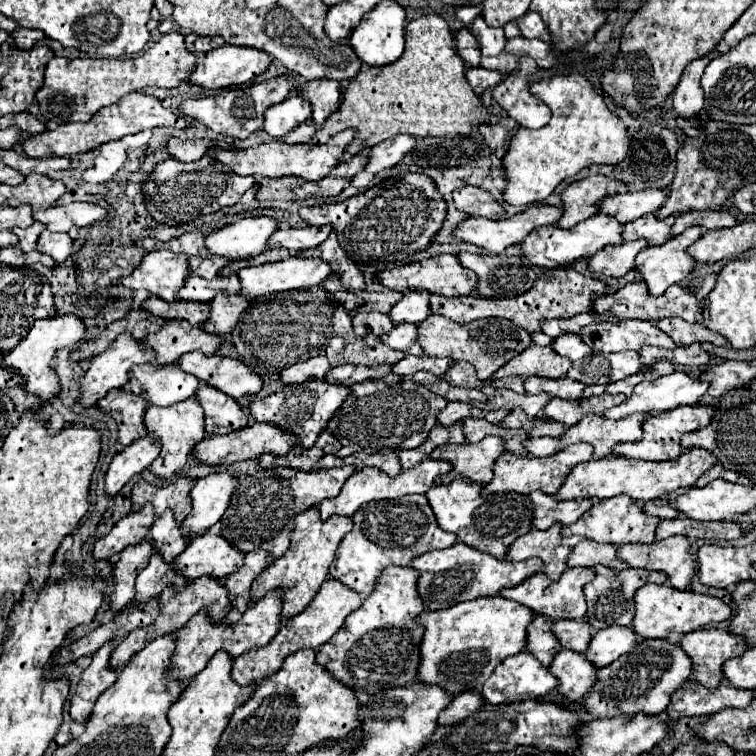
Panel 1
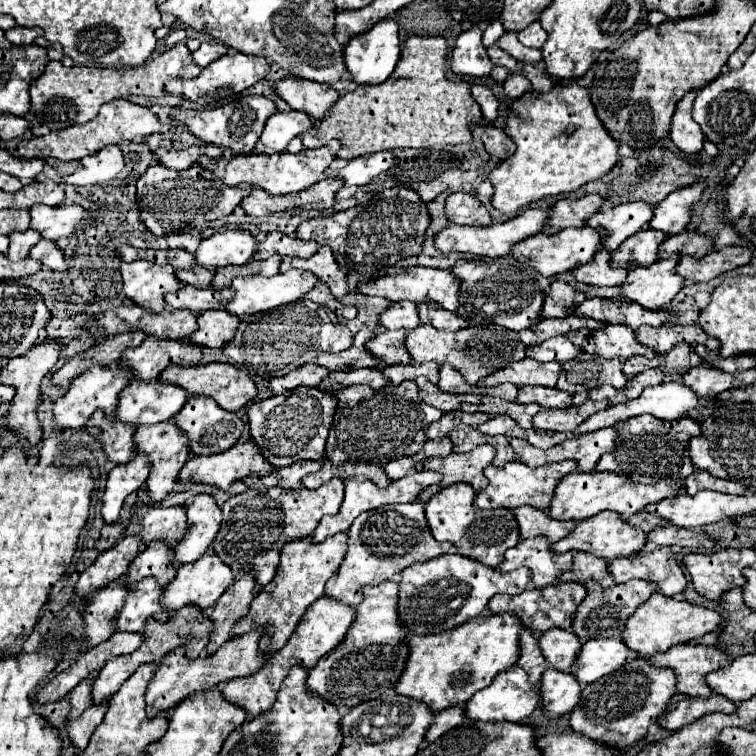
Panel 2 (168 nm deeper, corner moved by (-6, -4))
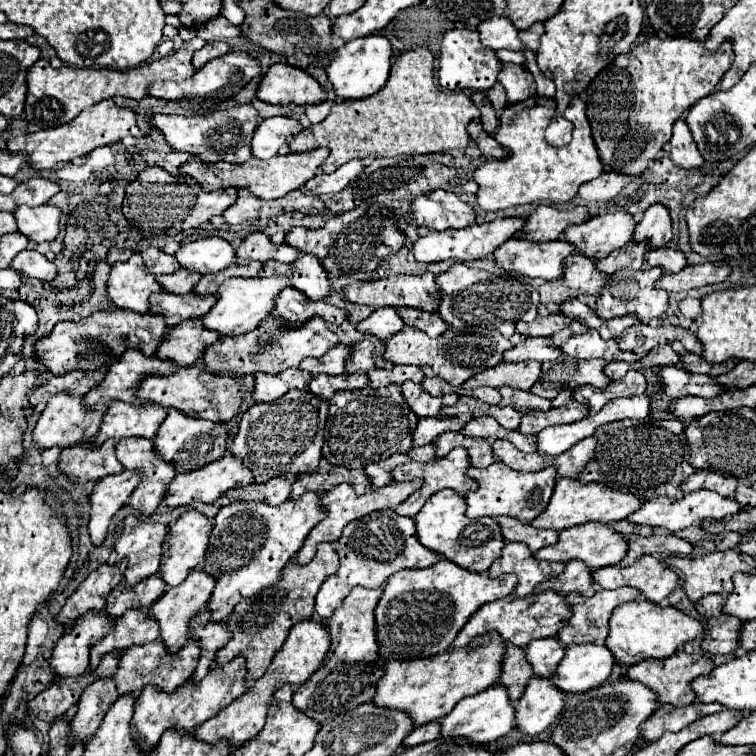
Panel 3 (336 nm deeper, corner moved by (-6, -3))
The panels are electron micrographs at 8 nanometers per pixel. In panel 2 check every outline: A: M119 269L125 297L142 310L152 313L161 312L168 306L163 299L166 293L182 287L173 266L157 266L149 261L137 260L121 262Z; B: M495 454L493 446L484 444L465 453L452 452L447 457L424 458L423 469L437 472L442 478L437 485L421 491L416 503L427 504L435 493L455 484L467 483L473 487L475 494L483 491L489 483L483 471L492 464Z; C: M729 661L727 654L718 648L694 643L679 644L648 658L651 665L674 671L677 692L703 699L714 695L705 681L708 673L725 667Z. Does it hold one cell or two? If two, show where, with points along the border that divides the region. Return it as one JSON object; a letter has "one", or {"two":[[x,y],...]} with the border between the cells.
{"A":"one","B":"one","C":"one"}

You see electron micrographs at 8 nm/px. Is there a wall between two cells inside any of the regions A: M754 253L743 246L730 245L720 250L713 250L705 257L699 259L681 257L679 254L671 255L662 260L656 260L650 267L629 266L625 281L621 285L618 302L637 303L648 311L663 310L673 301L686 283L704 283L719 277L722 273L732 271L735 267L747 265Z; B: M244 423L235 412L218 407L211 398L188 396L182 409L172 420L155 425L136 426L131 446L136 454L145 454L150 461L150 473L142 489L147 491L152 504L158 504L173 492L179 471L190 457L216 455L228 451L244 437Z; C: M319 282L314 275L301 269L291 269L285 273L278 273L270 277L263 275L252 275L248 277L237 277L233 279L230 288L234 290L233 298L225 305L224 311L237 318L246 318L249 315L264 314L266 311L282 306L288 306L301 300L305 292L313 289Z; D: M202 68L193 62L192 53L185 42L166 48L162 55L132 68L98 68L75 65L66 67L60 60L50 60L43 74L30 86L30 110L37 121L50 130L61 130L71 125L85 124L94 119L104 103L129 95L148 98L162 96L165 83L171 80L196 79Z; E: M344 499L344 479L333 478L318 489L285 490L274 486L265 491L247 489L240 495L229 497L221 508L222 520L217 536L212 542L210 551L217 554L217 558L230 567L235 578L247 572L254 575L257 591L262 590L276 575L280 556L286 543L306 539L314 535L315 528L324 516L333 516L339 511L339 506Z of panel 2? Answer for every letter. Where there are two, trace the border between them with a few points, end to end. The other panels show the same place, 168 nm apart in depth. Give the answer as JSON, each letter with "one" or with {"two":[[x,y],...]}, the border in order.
{"A":{"two":[[681,257],[676,262],[673,270],[687,282]]},"B":{"two":[[172,420],[171,422],[185,436],[186,445],[191,456]]},"C":"one","D":"one","E":"one"}

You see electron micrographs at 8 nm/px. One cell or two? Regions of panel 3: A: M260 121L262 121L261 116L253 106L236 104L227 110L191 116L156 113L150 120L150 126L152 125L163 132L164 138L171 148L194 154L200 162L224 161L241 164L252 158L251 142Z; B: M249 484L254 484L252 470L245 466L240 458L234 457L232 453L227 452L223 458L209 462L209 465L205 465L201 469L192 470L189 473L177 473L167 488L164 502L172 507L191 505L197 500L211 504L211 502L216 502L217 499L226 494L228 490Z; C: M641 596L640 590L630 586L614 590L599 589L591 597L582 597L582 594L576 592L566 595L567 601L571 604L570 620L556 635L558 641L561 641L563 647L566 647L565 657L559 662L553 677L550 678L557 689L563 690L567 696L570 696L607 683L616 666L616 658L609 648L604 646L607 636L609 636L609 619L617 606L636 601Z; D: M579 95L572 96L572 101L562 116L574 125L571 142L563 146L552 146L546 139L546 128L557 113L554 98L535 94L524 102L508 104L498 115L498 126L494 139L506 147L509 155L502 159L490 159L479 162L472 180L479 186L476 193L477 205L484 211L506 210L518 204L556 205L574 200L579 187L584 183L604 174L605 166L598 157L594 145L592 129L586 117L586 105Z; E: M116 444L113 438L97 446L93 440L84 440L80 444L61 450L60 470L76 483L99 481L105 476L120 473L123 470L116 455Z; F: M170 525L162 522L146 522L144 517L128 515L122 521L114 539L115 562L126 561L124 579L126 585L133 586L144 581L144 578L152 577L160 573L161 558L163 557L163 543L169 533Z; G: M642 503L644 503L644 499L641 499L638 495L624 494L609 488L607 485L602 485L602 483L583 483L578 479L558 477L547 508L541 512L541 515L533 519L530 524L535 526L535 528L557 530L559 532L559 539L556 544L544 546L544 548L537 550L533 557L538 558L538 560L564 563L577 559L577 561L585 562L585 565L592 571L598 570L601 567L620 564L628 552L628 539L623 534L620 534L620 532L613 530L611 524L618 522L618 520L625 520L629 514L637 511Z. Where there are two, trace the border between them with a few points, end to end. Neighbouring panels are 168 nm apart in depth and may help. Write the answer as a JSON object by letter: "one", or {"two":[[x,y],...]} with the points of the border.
{"A":"one","B":"one","C":{"two":[[603,644],[594,642],[575,643],[566,647]]},"D":"one","E":"one","F":"one","G":{"two":[[610,524],[594,520],[585,521],[566,527],[559,532]]}}

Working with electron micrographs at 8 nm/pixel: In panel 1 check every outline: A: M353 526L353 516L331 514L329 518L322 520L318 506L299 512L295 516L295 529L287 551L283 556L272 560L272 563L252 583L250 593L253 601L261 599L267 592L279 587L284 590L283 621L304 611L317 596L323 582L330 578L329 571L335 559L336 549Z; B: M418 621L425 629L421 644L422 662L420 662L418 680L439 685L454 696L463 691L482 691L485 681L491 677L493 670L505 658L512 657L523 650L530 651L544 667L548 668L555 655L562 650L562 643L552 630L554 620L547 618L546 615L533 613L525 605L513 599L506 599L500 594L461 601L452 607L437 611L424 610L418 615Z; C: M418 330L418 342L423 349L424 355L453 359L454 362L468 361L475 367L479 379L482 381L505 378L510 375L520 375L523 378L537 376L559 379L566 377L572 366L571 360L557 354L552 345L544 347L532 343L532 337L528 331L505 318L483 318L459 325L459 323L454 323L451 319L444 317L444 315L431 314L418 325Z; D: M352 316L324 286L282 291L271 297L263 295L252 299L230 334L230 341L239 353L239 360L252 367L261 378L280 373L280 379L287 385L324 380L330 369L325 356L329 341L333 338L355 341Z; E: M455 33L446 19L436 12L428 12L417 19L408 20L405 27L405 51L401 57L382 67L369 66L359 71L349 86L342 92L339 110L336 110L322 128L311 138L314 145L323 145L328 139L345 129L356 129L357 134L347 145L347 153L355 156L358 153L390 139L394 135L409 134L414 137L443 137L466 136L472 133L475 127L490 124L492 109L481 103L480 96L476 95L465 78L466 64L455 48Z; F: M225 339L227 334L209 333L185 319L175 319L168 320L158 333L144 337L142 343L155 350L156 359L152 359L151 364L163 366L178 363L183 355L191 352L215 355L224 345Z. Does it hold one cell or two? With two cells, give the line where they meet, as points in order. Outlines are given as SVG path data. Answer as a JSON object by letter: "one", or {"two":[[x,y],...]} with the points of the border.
{"A":"one","B":{"two":[[535,613],[527,628],[525,649]]},"C":{"two":[[531,341],[505,362],[490,377],[491,379]]},"D":{"two":[[324,354],[310,356],[305,360],[295,362],[287,366],[280,374]]},"E":"one","F":"one"}

